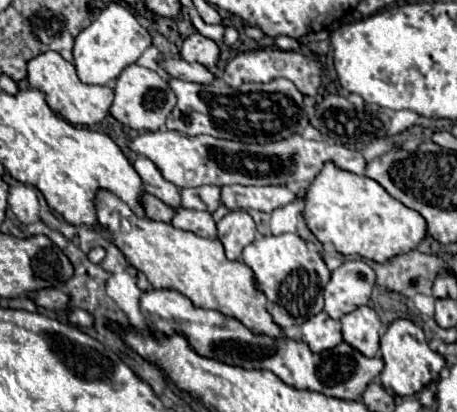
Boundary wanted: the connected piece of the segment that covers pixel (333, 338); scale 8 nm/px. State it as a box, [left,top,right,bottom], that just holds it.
[303,312,343,352]

